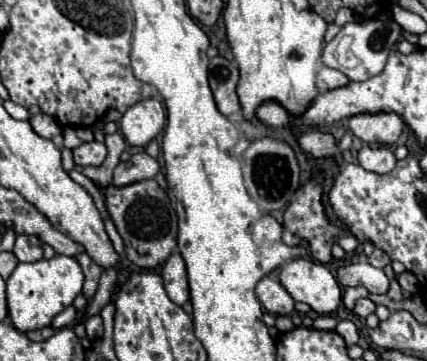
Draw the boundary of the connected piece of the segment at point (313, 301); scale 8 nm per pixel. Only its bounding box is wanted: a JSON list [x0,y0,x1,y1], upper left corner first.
[278,258,342,314]

